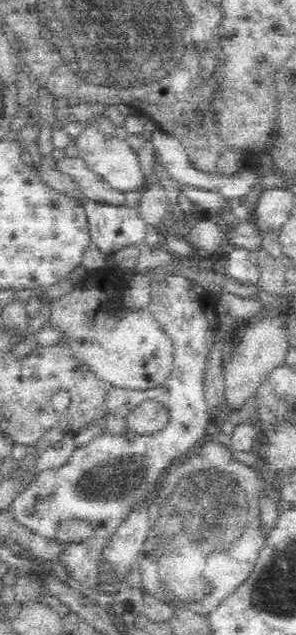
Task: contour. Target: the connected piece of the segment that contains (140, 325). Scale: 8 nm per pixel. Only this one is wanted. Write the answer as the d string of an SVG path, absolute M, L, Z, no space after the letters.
M106 263L104 265L104 267L89 272L89 275L85 277L81 283L74 285L69 293L63 293L63 295L59 295L59 297L49 299L45 312L41 315L41 325L47 325L47 327L55 327L55 329L57 329L59 337L57 337L55 344L63 344L63 346L67 348L67 352L69 352L69 354L73 356L73 359L75 359L76 367L79 369L79 372L83 372L83 374L91 374L97 381L108 383L111 387L117 386L120 388L131 388L136 390L146 390L156 387L162 383L167 375L169 375L174 366L174 347L172 346L171 337L167 334L162 321L159 321L159 318L155 315L155 312L150 308L148 303L134 303L134 301L130 299L131 295L128 295L127 292L129 282L117 272L115 265L111 267L107 266Z

